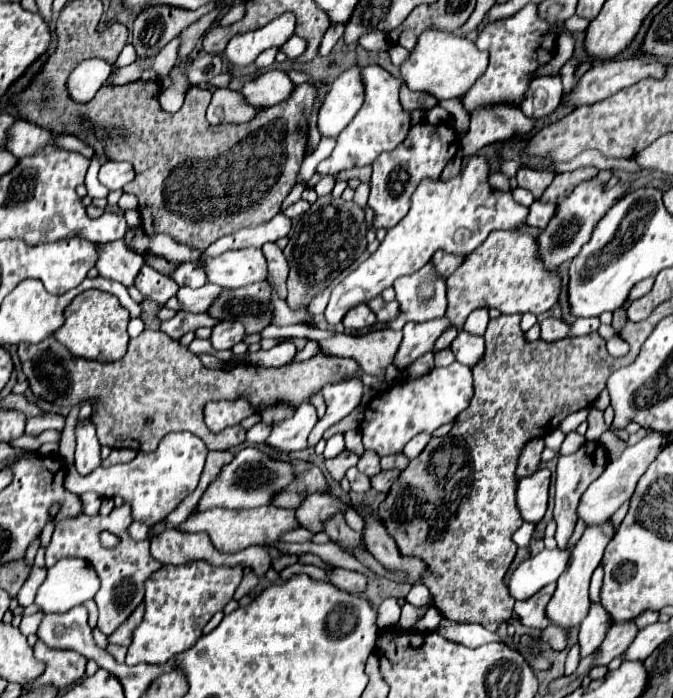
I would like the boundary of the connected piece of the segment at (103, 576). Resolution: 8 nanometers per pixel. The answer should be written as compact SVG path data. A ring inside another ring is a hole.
M124 502L122 506L114 508L108 516L74 516L64 518L54 528L52 540L46 548L46 568L54 566L64 556L78 556L88 558L88 562L94 566L94 570L100 574L100 590L94 596L94 602L98 604L100 618L98 618L98 630L106 636L110 636L116 628L120 628L128 616L136 610L138 604L144 600L144 582L162 568L158 560L150 554L150 544L146 542L134 542L128 534L128 526L132 524L132 510L130 504ZM100 532L112 532L120 538L120 542L114 548L106 548L100 542Z

